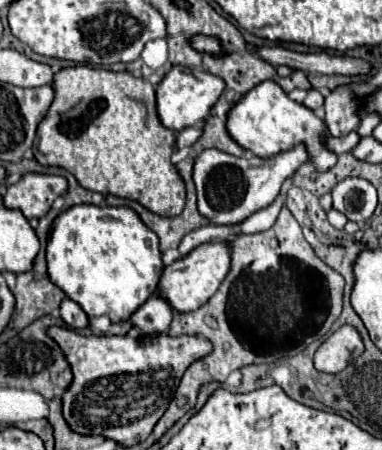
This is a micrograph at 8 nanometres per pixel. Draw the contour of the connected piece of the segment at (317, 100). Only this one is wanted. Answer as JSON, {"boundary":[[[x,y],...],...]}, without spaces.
{"boundary":[[[310,89],[308,91],[308,95],[306,95],[306,99],[304,99],[304,105],[308,107],[308,109],[312,109],[312,111],[320,111],[322,109],[322,105],[324,105],[324,97],[322,97],[322,93],[318,91],[318,89]]]}

